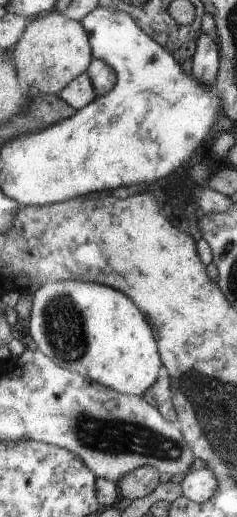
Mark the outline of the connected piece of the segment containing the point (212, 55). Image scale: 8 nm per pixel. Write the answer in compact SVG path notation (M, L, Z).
M204 32L198 38L197 52L191 58L191 75L200 83L213 84L217 78L221 59L216 42L217 39Z

